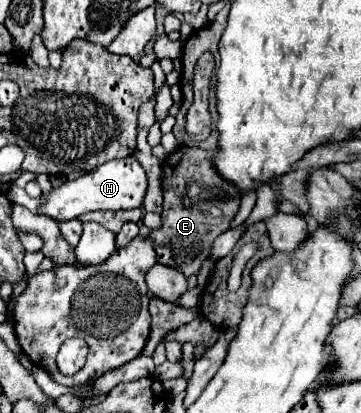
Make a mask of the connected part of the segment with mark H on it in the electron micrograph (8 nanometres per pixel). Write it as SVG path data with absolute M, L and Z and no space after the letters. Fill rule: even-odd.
M130 155L124 159L108 161L78 179L72 179L72 181L62 183L60 187L54 187L50 193L42 193L44 203L38 207L38 215L46 215L56 221L70 221L70 219L76 219L84 213L98 211L98 209L118 211L118 209L142 207L146 187L148 187L146 171L138 163L138 159L134 155Z

